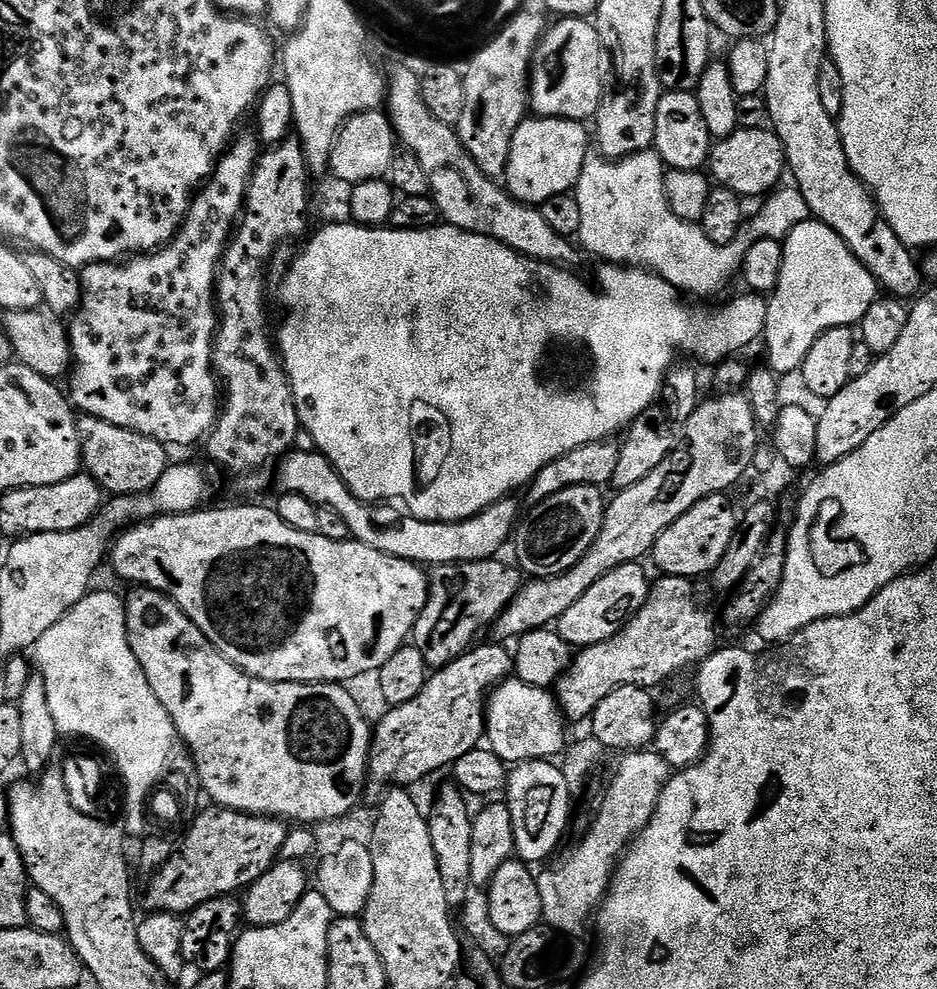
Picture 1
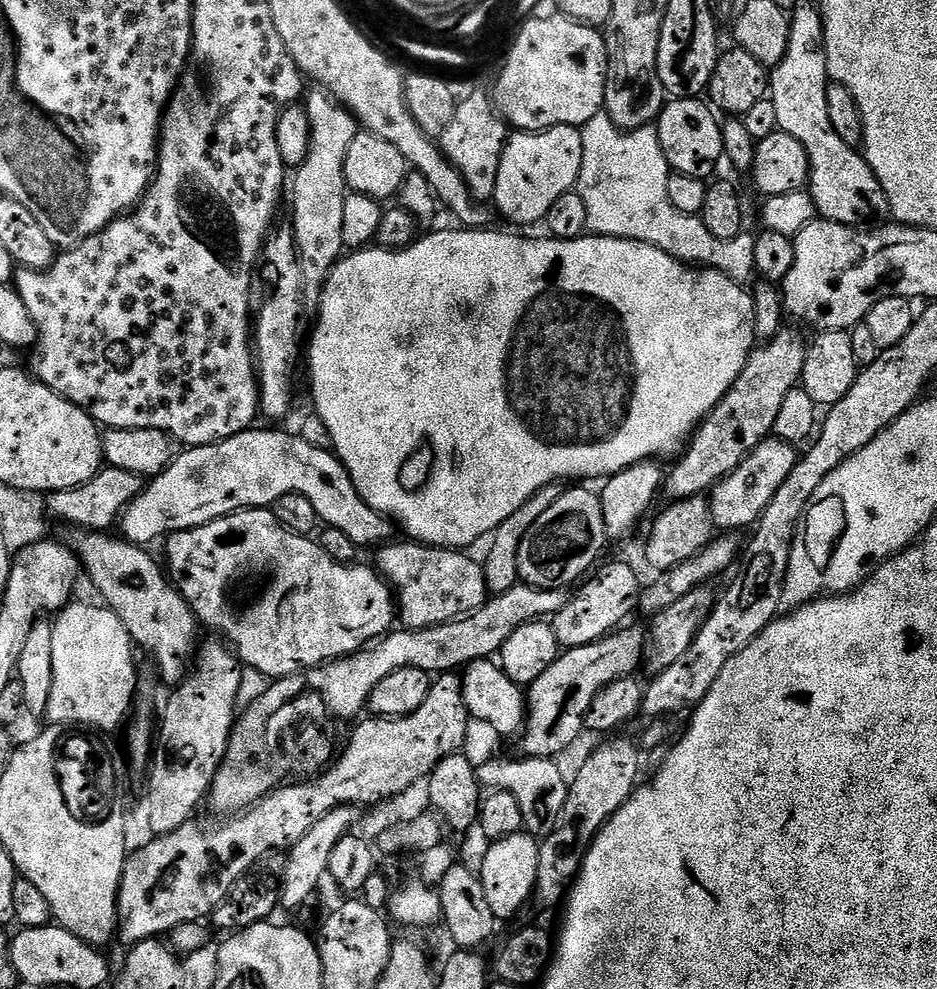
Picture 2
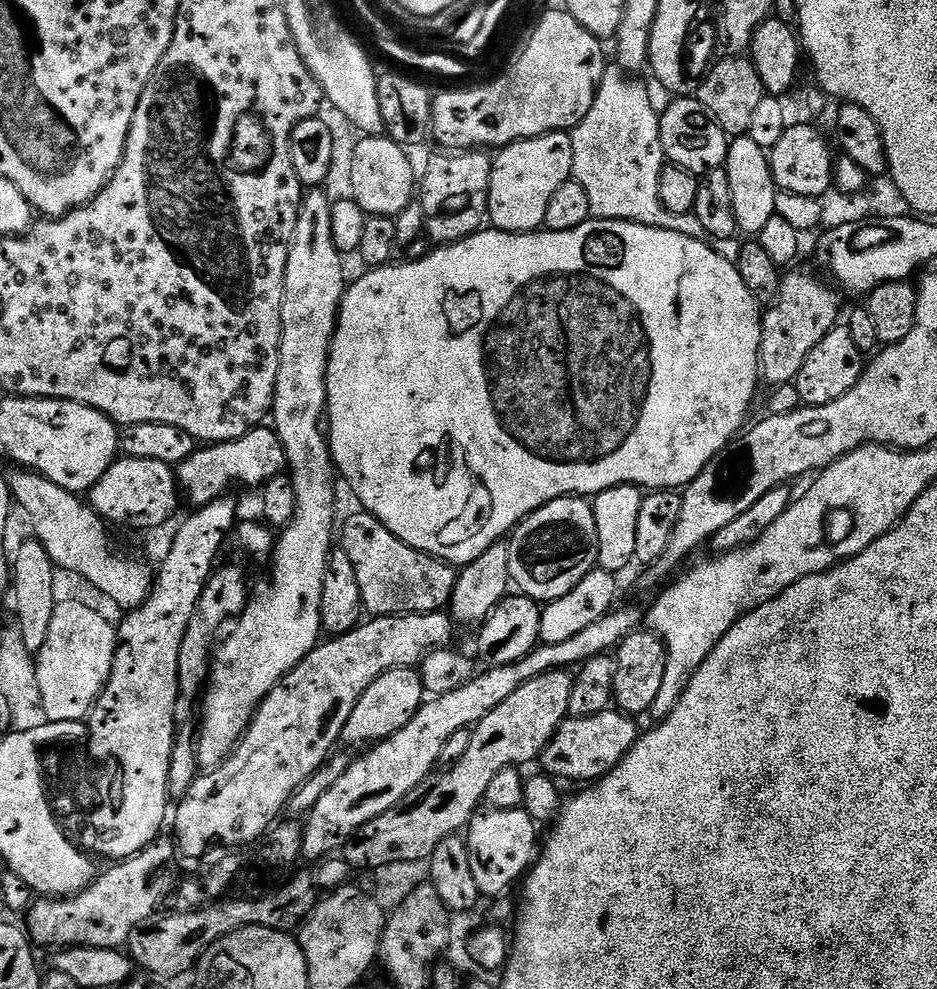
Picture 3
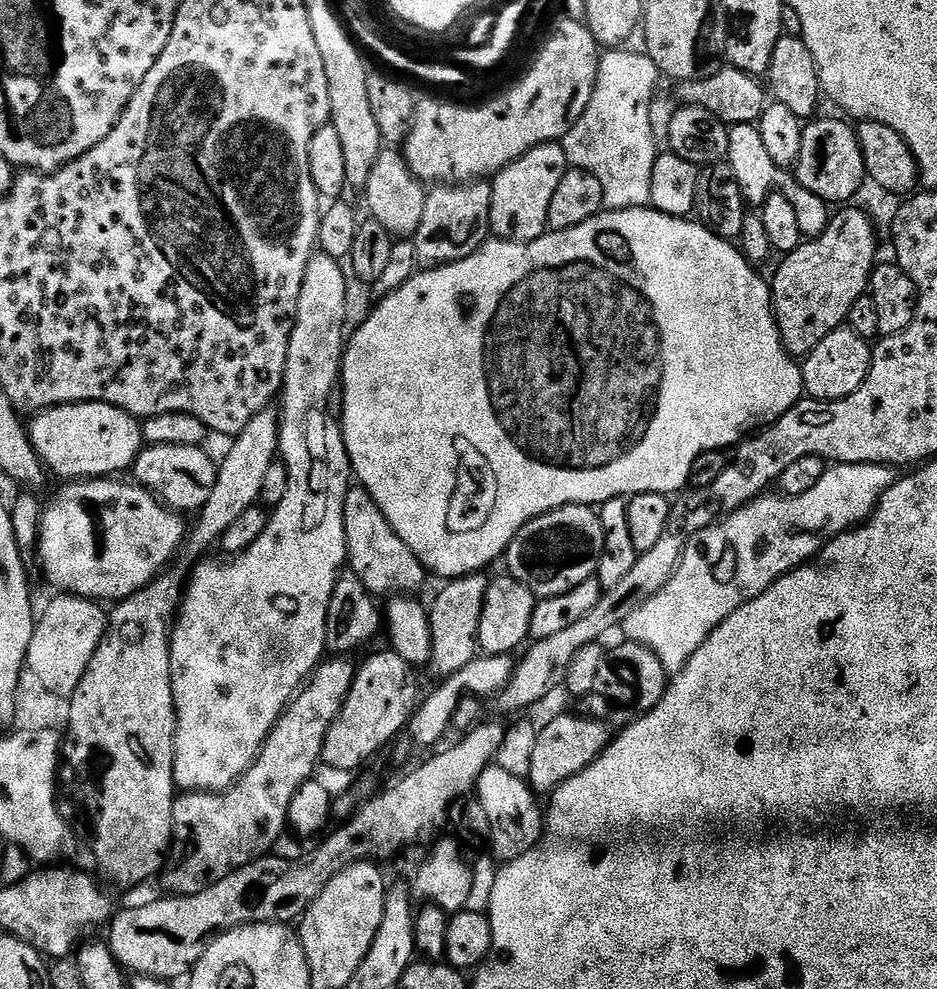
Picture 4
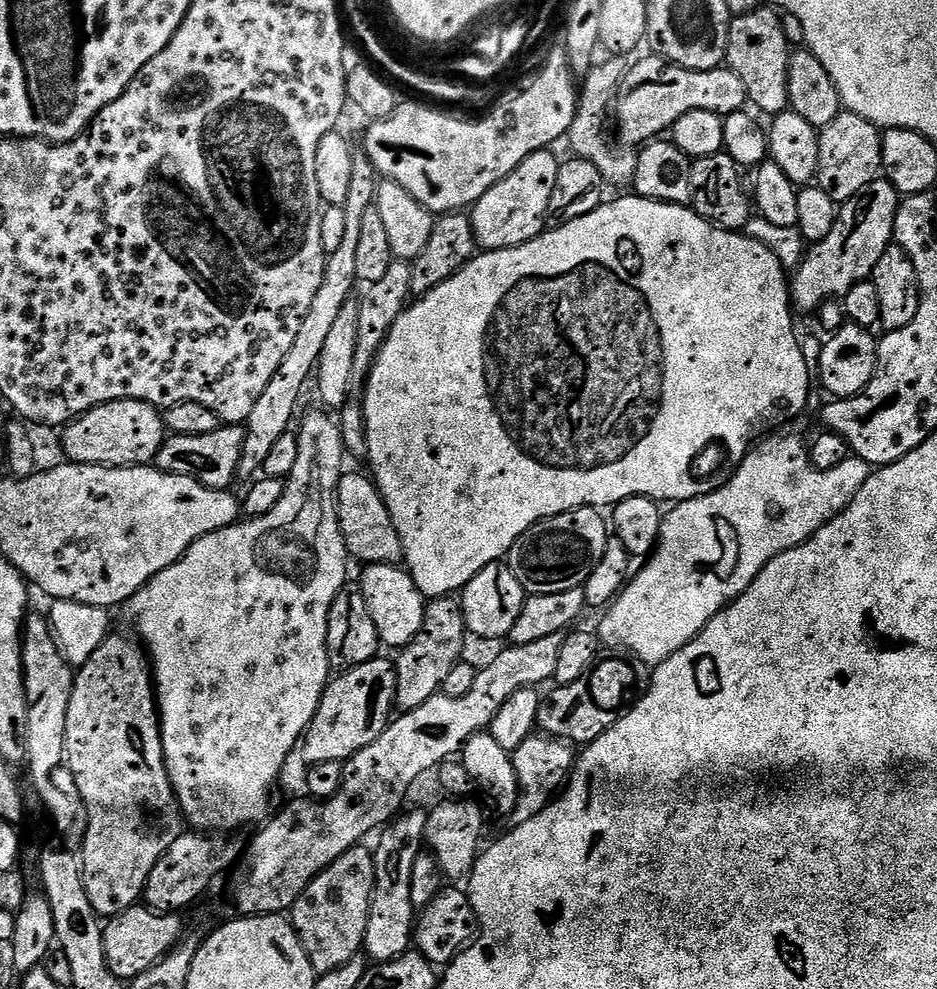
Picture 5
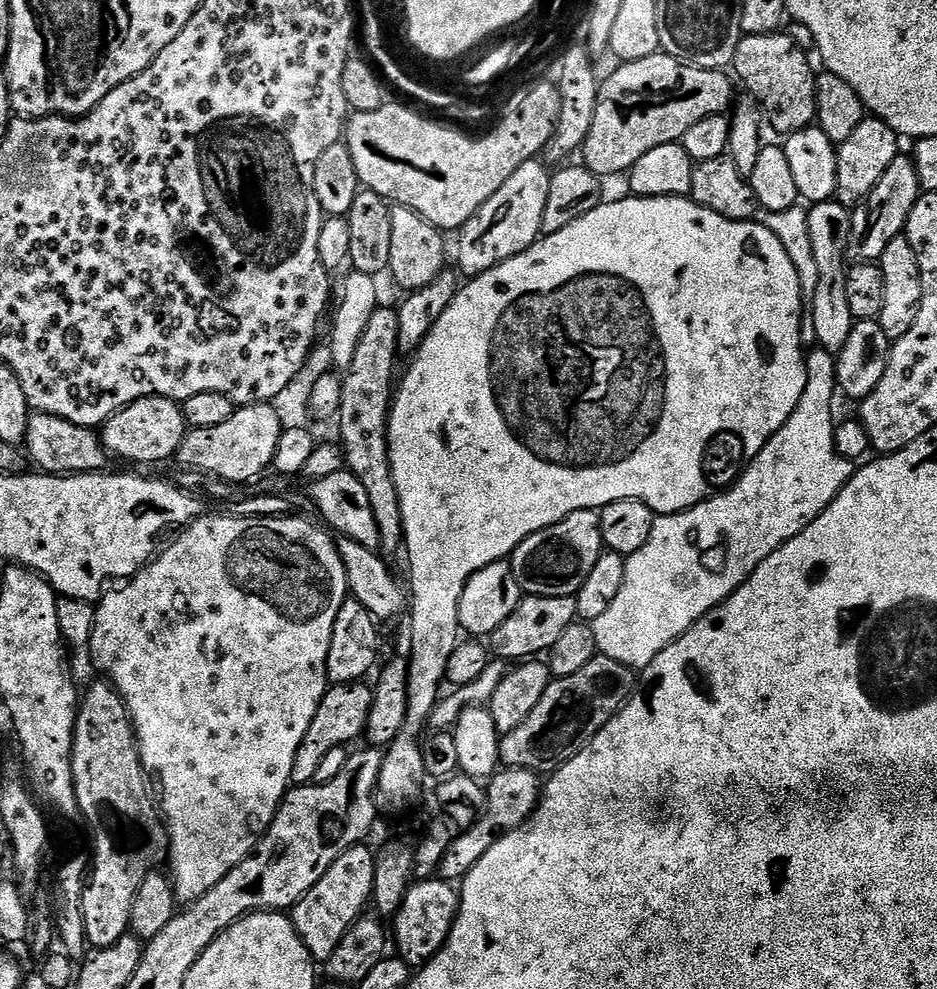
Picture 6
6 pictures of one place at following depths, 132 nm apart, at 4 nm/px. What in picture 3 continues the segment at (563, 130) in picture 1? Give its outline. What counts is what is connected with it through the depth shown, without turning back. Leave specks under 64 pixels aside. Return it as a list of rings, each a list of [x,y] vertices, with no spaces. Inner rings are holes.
[[[547,132],[529,140],[519,140],[499,149],[492,161],[488,191],[488,220],[493,229],[501,232],[534,232],[543,225],[550,198],[567,180],[573,179],[574,146],[568,132]]]

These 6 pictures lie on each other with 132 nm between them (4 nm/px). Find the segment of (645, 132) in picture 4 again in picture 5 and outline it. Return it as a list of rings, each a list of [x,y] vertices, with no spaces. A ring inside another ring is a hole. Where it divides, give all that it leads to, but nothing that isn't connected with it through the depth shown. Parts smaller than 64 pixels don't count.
[[[608,58],[608,61],[597,63],[588,76],[583,77],[582,87],[578,92],[578,107],[576,109],[576,117],[570,126],[566,137],[566,144],[572,147],[571,155],[581,160],[589,160],[594,162],[594,166],[598,166],[598,170],[602,174],[605,185],[612,184],[631,185],[634,178],[634,170],[636,169],[636,156],[630,154],[627,156],[624,152],[615,152],[608,145],[608,140],[604,137],[604,132],[600,129],[600,119],[604,116],[604,111],[609,111],[610,102],[617,99],[620,86],[624,82],[625,65],[617,62],[615,59]]]

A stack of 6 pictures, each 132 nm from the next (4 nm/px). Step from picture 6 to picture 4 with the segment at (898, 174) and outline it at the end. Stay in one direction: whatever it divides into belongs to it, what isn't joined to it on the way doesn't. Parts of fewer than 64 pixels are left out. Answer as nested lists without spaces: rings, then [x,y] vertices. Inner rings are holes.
[[[844,206],[840,212],[829,219],[826,230],[815,238],[805,239],[804,243],[783,257],[784,260],[776,268],[776,277],[771,277],[772,312],[776,316],[776,325],[780,331],[780,337],[784,343],[784,349],[794,358],[809,356],[836,328],[845,327],[850,306],[858,302],[860,296],[869,291],[872,282],[872,270],[877,267],[876,260],[876,228],[872,220],[860,208],[856,206]]]

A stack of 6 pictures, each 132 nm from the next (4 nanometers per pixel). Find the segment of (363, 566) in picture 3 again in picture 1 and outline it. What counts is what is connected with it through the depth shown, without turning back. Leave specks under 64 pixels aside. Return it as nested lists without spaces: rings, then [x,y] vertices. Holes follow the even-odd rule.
[[[493,558],[461,564],[438,564],[431,569],[428,601],[412,628],[410,640],[433,669],[443,668],[463,656],[477,643],[476,635],[483,628],[484,631],[491,629],[506,606],[520,593],[521,573],[509,564],[503,564],[500,558]]]

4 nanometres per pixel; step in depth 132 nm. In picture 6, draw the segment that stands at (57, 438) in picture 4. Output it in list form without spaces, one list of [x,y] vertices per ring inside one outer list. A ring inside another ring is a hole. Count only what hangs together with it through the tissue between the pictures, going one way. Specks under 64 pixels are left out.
[[[144,396],[125,408],[119,408],[104,423],[102,439],[105,449],[113,457],[121,456],[136,464],[160,464],[175,457],[185,431],[184,410],[177,401],[167,400],[164,396]]]

